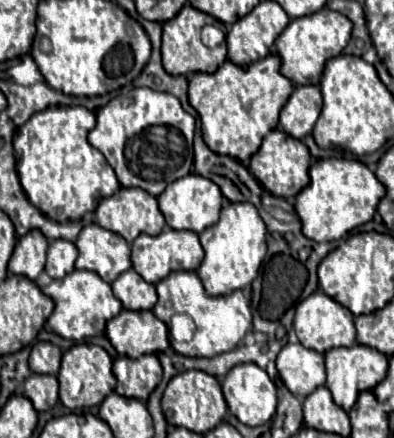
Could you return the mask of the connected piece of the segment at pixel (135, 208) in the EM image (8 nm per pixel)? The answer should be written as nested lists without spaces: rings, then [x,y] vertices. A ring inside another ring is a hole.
[[[122,187],[112,197],[102,199],[96,209],[96,221],[100,227],[122,235],[128,243],[132,243],[140,233],[158,235],[164,227],[164,215],[158,209],[156,197],[152,197],[150,193],[146,193],[144,189],[138,189],[138,187]]]

